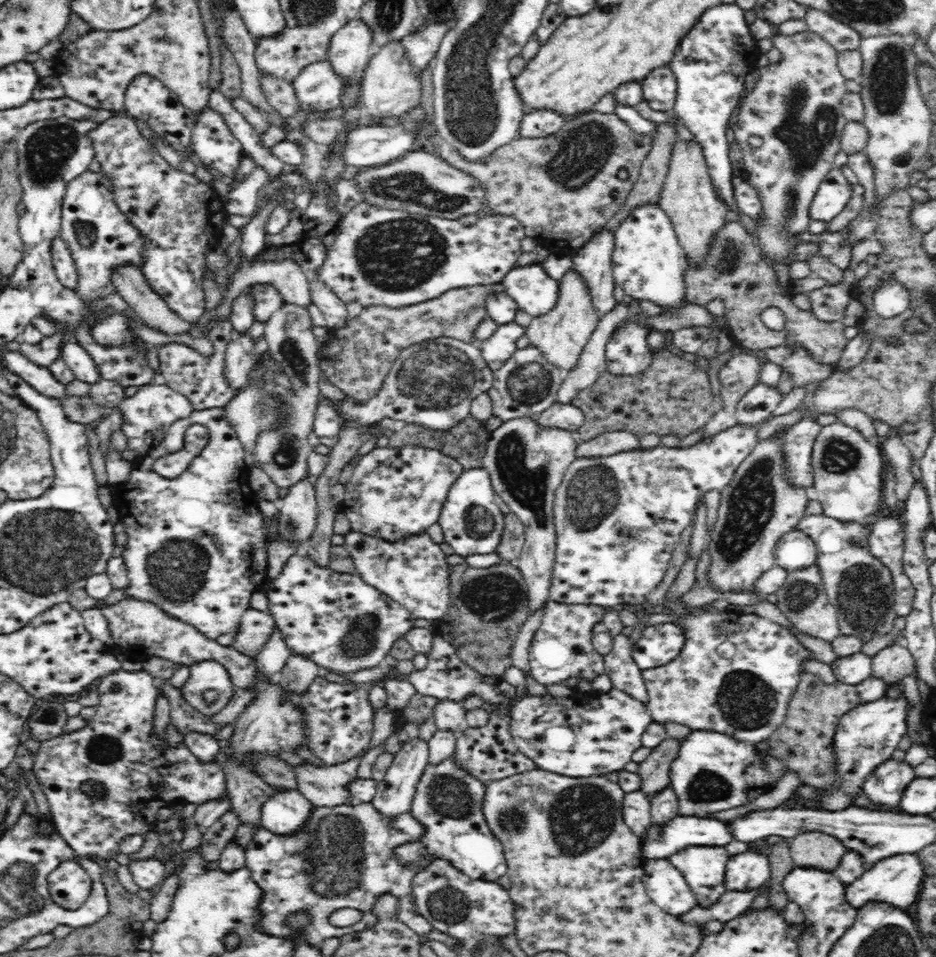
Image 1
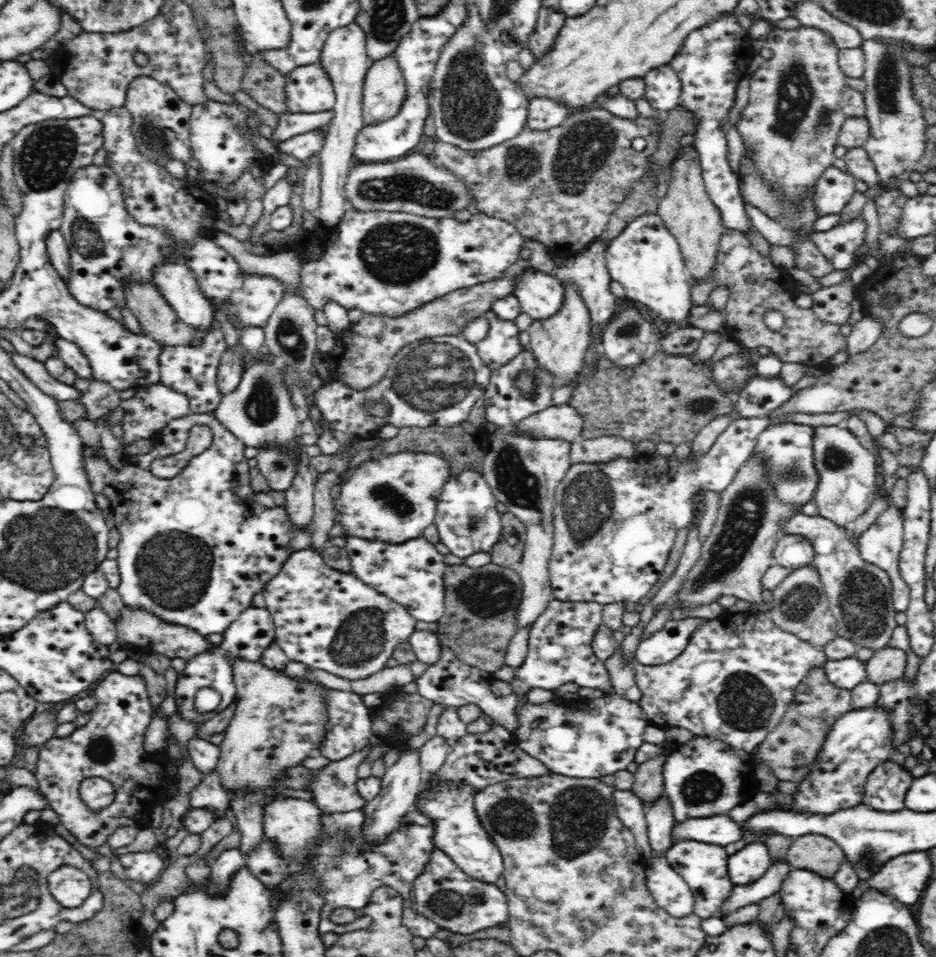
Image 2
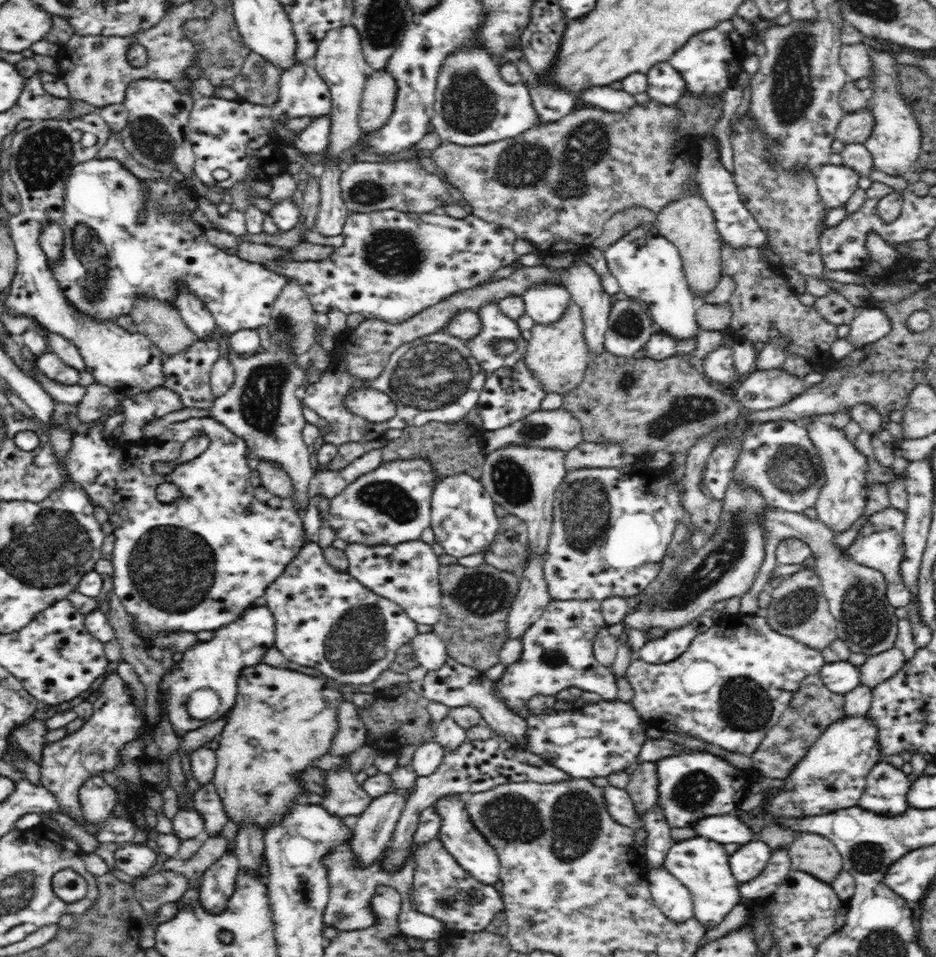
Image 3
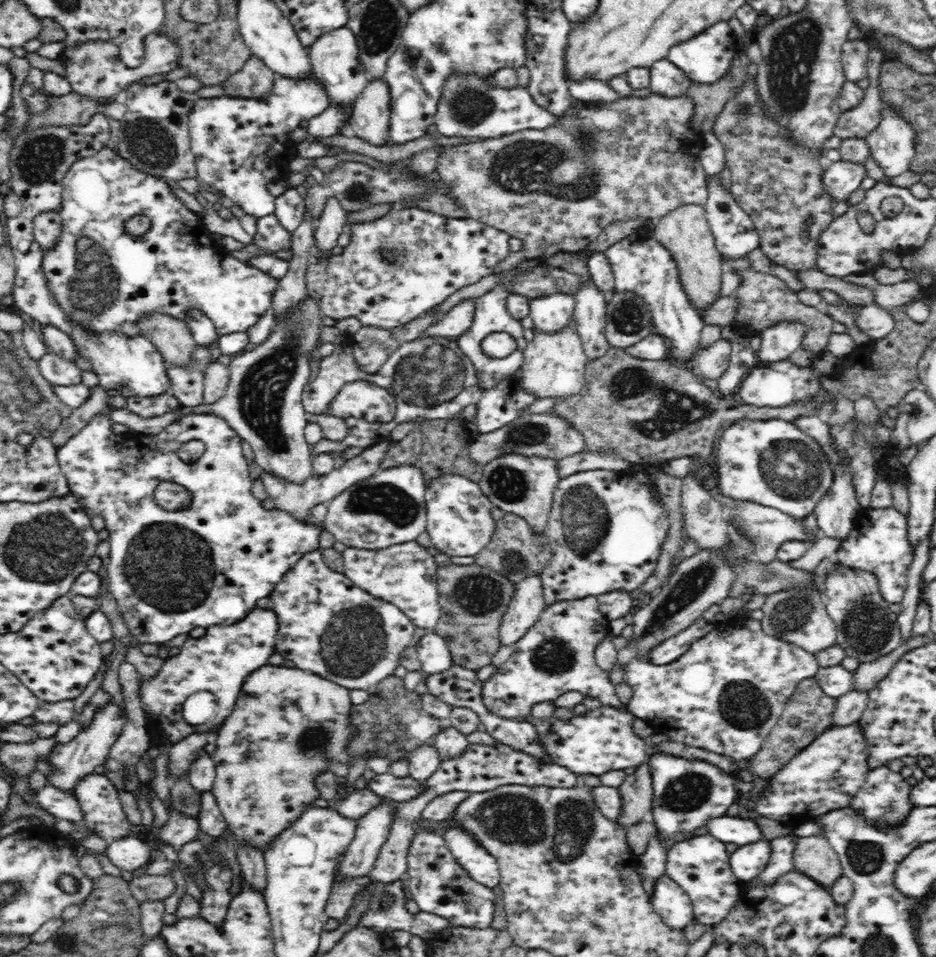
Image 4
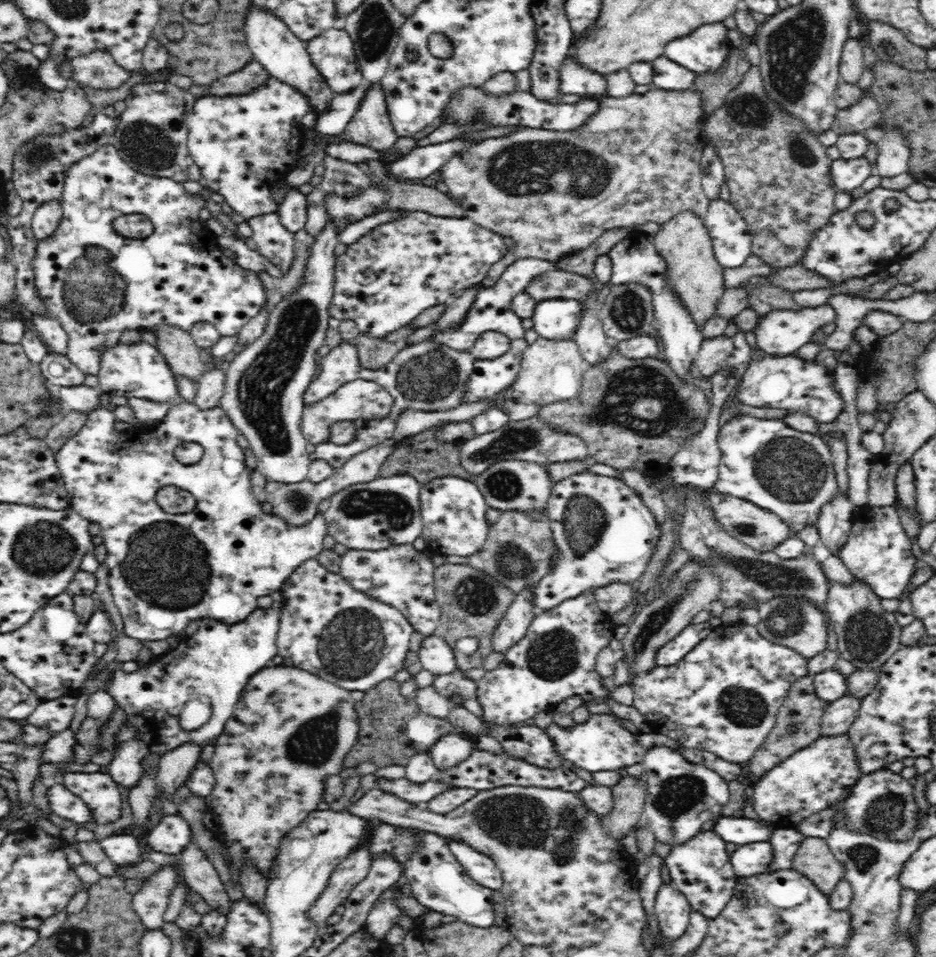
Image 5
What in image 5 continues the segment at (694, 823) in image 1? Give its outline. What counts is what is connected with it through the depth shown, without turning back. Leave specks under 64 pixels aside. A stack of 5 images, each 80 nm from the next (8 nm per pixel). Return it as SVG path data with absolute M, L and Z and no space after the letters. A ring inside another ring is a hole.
M720 818L712 830L726 842L740 846L750 842L768 842L772 834L766 822L756 822L750 818Z

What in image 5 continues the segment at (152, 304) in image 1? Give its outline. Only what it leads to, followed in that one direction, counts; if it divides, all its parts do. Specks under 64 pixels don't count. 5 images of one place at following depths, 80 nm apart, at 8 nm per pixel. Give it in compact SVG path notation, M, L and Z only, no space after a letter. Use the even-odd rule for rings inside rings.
M159 325L154 334L158 340L157 350L162 353L172 372L197 383L211 365L211 361L206 359L206 354L194 343L189 332Z

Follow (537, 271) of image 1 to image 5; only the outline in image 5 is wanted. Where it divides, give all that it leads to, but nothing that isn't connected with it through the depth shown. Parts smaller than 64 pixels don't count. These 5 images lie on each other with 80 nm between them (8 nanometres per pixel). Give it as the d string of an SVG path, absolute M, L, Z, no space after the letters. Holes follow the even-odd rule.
M551 299L537 304L533 320L533 329L539 337L564 341L573 339L580 323L583 304L578 300Z

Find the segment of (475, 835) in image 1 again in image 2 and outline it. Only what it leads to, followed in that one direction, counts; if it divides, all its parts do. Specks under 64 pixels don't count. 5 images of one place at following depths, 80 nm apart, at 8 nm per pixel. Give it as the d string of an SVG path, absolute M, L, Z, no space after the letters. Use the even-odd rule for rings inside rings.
M424 776L423 790L417 797L414 810L425 813L434 828L434 846L446 853L467 876L487 884L495 884L503 876L504 863L498 845L490 838L474 807L474 797L479 792L462 783L444 783L434 776Z

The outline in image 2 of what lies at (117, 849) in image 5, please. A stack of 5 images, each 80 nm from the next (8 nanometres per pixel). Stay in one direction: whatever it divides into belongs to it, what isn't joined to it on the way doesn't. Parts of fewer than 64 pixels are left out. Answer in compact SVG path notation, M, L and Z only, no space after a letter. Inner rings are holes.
M156 851L121 854L119 860L126 877L143 885L158 880L161 872L168 866L168 861L162 859Z

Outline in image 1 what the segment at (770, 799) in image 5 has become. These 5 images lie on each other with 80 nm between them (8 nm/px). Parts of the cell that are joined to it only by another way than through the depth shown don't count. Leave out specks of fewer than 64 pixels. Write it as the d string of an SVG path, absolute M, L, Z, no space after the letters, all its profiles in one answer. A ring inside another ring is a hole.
M882 697L874 702L862 703L856 708L849 710L838 721L834 733L834 757L838 764L838 785L836 790L816 790L819 797L814 799L816 804L822 807L822 811L838 811L853 807L853 800L863 792L866 778L874 770L885 762L892 759L894 750L906 734L906 713L908 701L906 697L885 698Z

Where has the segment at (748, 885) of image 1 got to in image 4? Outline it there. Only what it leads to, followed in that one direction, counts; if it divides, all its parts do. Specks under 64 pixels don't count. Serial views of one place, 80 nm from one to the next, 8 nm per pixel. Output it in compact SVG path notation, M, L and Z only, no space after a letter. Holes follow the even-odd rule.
M764 840L738 847L729 857L732 872L742 884L756 879L769 860L770 844Z

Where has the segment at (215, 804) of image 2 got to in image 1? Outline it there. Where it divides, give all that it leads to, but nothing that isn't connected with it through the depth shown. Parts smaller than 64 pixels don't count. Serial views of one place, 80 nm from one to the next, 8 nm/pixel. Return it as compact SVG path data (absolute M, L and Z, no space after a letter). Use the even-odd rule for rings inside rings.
M120 669L102 677L95 683L99 694L95 715L82 728L46 740L40 745L34 759L33 772L38 777L37 781L50 805L52 823L76 855L76 858L60 863L47 877L51 897L57 905L66 910L80 909L92 891L92 880L79 865L81 859L88 859L92 855L104 860L114 859L114 855L120 853L119 842L127 834L145 836L150 830L156 829L156 818L160 808L170 809L180 802L202 805L227 794L225 773L219 762L200 763L188 746L170 748L165 738L156 738L153 735L154 707L159 696L156 682L156 678L144 670L126 672ZM86 782L102 784L105 787L105 795L90 798L84 794L82 786Z

